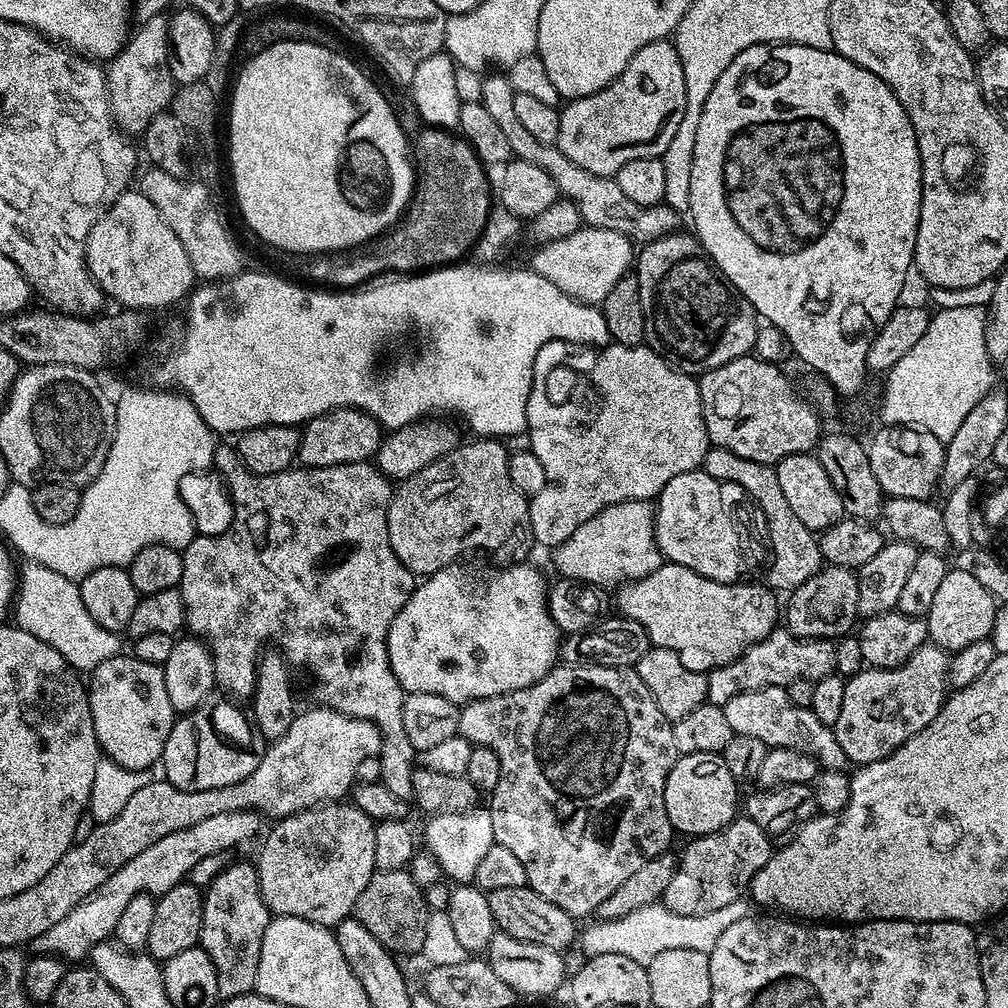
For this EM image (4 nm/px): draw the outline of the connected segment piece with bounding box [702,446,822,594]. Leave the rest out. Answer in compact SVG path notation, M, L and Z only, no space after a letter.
M712 446L704 456L702 470L710 474L710 478L725 484L735 484L737 489L743 491L745 488L752 495L753 502L760 507L764 524L768 527L768 544L772 547L772 565L768 568L767 587L780 594L790 594L795 588L802 586L802 582L814 578L814 574L820 572L822 557L817 533L802 526L800 519L794 515L794 510L790 510L786 498L782 498L782 486L773 465L750 462L750 458L742 458L730 450Z

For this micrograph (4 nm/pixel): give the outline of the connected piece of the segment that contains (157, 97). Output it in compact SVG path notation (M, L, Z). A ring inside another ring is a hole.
M164 14L143 21L141 28L129 35L119 54L107 65L108 105L121 133L143 133L144 127L172 103L174 81L168 61L168 21Z

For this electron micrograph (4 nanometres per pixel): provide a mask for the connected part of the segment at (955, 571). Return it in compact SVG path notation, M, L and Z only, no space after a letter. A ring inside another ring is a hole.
M953 567L946 574L946 578L942 578L934 603L930 605L926 617L928 639L949 654L961 652L966 646L991 637L997 607L996 597L990 594L990 590L986 590L986 586L982 586L982 582L978 582L978 578L974 578L971 570Z

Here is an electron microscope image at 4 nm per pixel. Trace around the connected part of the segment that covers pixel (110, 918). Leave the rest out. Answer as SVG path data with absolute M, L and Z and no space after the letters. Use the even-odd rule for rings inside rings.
M253 812L217 814L215 818L205 818L194 826L186 826L186 830L174 830L174 834L158 838L154 846L146 846L138 858L126 862L126 866L115 872L94 895L74 906L74 910L70 910L70 914L66 914L58 926L50 926L46 934L39 936L34 942L35 951L51 954L65 962L83 961L80 959L83 956L85 959L95 944L105 943L115 933L118 918L122 918L122 910L126 910L132 898L145 894L153 898L163 896L175 884L185 883L202 858L219 852L230 852L238 844L246 843L256 831L261 831L260 823L261 817Z

